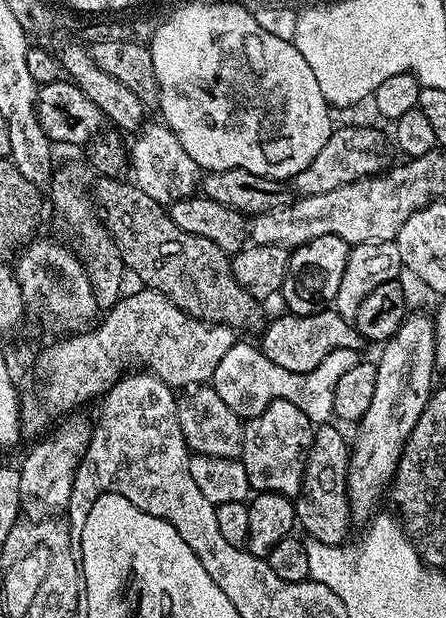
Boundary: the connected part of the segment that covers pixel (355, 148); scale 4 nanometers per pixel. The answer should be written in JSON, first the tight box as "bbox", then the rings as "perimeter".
{"bbox":[291,125,385,197],"perimeter":[[[349,125],[346,129],[334,128],[333,133],[323,143],[323,148],[299,175],[291,178],[291,185],[302,197],[324,195],[327,191],[335,191],[335,187],[358,181],[364,177],[372,177],[384,170],[385,137],[377,129],[368,129],[365,125]]]}

